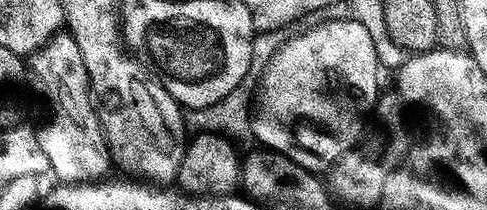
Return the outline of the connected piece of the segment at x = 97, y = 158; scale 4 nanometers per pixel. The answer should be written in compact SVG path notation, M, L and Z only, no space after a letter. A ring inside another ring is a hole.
M58 34L44 48L28 57L27 68L28 64L29 80L41 95L42 102L49 107L45 125L37 128L39 146L45 155L48 171L53 171L58 181L67 184L87 184L106 179L111 169L109 147L79 46L72 36Z

